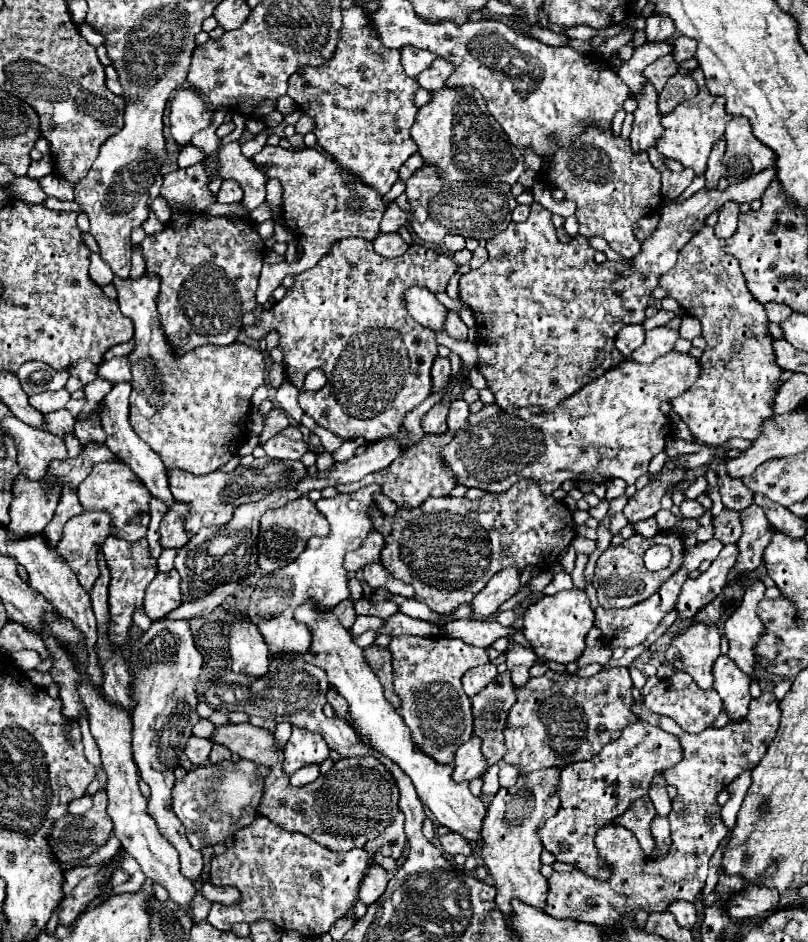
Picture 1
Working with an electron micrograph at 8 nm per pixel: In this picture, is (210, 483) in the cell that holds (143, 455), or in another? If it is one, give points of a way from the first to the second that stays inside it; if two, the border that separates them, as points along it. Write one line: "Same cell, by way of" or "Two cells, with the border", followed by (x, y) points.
Two cells, with the border (166, 469), (166, 479), (169, 481), (169, 490), (171, 491), (173, 498), (175, 499), (175, 503)

